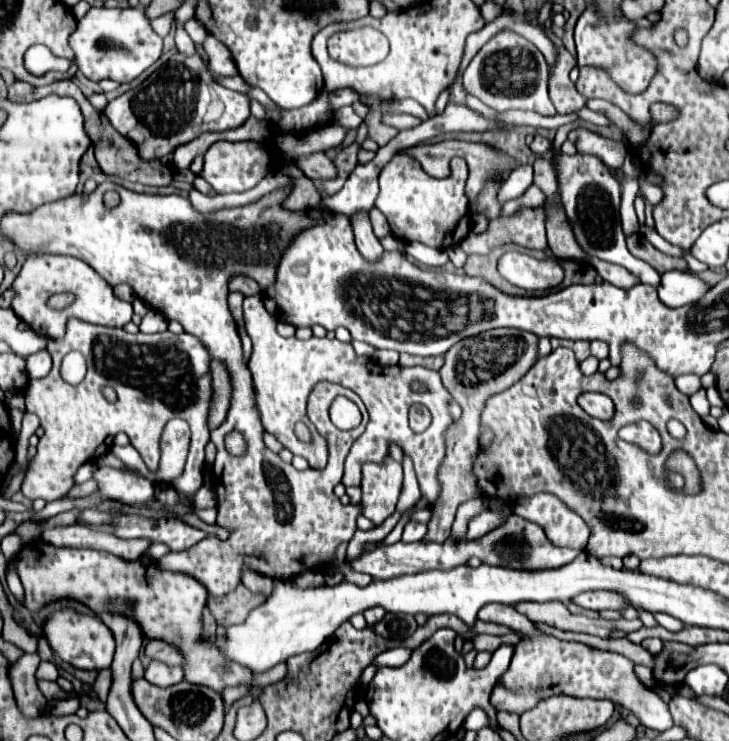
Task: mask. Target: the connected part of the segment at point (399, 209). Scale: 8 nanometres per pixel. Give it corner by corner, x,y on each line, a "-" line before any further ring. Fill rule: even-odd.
394,155
380,171
380,193
376,199
376,207
386,215
392,235
402,241
418,241
428,247
448,247
456,243
466,233
456,231
460,219
470,221
468,201
466,201
465,185
469,169
462,157
454,159
451,166
452,175
444,180
432,179
424,173
418,161
406,155

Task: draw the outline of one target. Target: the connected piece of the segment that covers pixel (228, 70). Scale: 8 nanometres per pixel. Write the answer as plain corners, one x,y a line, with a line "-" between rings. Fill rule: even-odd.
208,35
206,41
204,41
204,49
206,49
208,57
210,57
208,67
210,67
214,73
218,73
218,75
230,75
230,77
238,73
234,61
232,61
232,57
230,57
230,51
226,49
226,45
218,43
218,39
214,39
212,35

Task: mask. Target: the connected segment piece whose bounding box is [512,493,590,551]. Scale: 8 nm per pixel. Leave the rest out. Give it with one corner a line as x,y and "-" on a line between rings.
550,493
522,497
512,505
512,511
528,521
538,523
544,529
546,537
558,547
584,551
588,545
588,525
582,521
582,517
578,517

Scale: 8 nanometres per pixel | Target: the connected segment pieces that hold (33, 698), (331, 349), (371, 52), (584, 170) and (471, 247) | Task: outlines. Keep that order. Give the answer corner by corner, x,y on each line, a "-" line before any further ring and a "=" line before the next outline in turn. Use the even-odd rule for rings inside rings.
24,653
10,667
10,681
12,681
12,691
16,697
18,709
28,719
40,717
46,705
46,697
40,693
36,685
36,677
34,677
38,665
40,665
38,653
=
258,293
254,297
244,299
244,321
246,331
252,339
254,351
250,357
250,373
252,373
252,385
254,385
254,399
260,413
260,421
268,433
272,433
286,449
290,449
294,455
302,455
310,467
323,469
328,463
328,445
325,439
314,429
312,443
302,443
294,435
294,425
298,421
304,421
310,431
313,423
307,416
308,395
312,387
318,381
330,381
338,383
342,387
352,389
366,405
370,413
370,421
366,425
366,431
356,439
352,445
348,457
346,457
346,471
344,471
344,485
360,485
360,467
366,461
380,463
388,451
388,443
396,441
414,461
416,477
420,483
422,497
430,503
438,499
440,485
436,481
438,465
446,451
444,433
446,429
460,417
460,407
454,403
452,395
444,389
440,375
436,371
430,371
426,367
382,367
374,359
358,357
350,343
342,343
338,339
318,339
310,337
306,341
300,341
296,337
280,337
276,331
276,317
270,315
264,307
264,295
-
412,383
422,383
426,391
414,391
-
412,405
426,405
432,413
432,423
424,433
414,433
408,427
408,409
=
372,27
336,33
328,41
328,53
346,65
368,67
380,63
388,55
388,39
=
562,153
554,161
556,161
556,173
568,175
558,181
558,187
562,187
562,203
566,209
566,217
572,225
576,243
586,251
586,255
598,257
608,263
622,265
632,275
636,275
642,283
656,287
660,281
658,271
652,265
636,259
626,247
622,225
620,225
620,211
618,211
620,209
618,179
614,177
614,173
600,159
596,159
592,155
576,153
570,157
570,155
=
524,209
514,217
502,217
490,221
486,233
470,233
466,241
462,241
462,249
472,253
488,253
490,249
504,245
504,243
518,243
528,249
546,249
546,229
544,229
544,209

